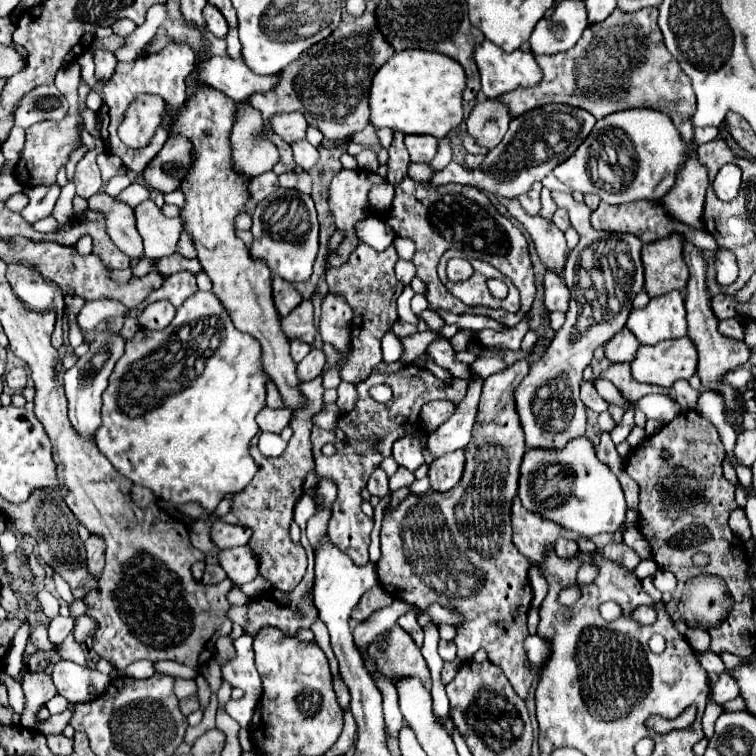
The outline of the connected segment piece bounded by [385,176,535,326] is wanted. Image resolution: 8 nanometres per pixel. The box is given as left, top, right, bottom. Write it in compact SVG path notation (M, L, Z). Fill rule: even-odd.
M409 176L403 178L403 182L395 188L395 200L389 212L385 212L385 220L393 226L397 236L411 238L417 246L417 254L413 258L413 264L417 266L417 276L423 278L427 284L427 300L433 308L445 308L453 314L483 314L493 320L499 320L505 326L515 326L525 312L531 308L535 298L535 280L533 280L533 266L529 260L527 240L521 234L519 228L515 228L509 218L499 214L499 210L489 202L489 198L471 186L439 186L433 188L425 182L415 182ZM449 248L457 248L463 252L479 252L473 254L481 260L487 260L497 270L501 270L507 278L513 280L517 290L521 292L521 310L517 314L509 314L505 310L487 310L487 308L467 308L461 300L451 296L447 288L443 288L439 276L437 276L437 262L441 254Z

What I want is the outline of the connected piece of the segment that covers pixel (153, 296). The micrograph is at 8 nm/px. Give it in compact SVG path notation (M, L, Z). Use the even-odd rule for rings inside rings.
M189 272L171 274L171 276L163 282L163 286L161 286L159 290L151 292L151 294L147 296L147 300L143 300L129 316L131 316L131 318L137 318L137 316L145 310L147 304L157 302L157 300L169 300L173 306L179 308L179 306L183 304L183 300L187 300L187 298L193 296L195 292L197 292L197 284L195 284L195 276L193 276L193 274L189 274Z

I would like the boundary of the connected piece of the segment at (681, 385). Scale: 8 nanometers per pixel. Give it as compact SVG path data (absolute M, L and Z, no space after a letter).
M679 380L679 382L675 382L675 384L671 386L671 394L673 394L673 398L681 404L683 410L695 410L699 392L693 390L693 388L689 386L687 380Z

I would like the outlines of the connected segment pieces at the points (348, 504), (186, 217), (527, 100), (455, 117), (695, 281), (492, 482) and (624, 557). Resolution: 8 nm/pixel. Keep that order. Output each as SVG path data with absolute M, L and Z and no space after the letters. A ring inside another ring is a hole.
M405 364L403 372L393 372L393 374L383 374L383 372L373 372L363 384L357 384L357 404L351 412L341 412L337 420L337 428L343 430L349 436L349 446L343 446L333 430L321 430L319 426L313 426L311 430L311 442L313 442L313 457L315 470L323 478L333 478L337 484L337 498L333 504L333 516L329 520L329 538L339 546L341 552L345 552L351 560L358 566L363 566L369 561L369 534L373 530L373 520L367 518L361 510L361 490L367 486L369 476L373 470L381 464L383 458L389 456L391 446L397 438L405 434L421 434L427 438L427 432L419 426L419 412L425 402L431 400L451 400L451 402L461 402L461 398L467 392L467 380L455 378L451 384L445 384L443 380L435 378L427 368L415 366L415 364ZM371 384L387 384L393 390L393 398L385 404L375 402L369 396ZM325 444L335 446L333 456L323 456L321 448Z
M199 86L193 96L185 102L183 110L171 122L169 132L179 132L187 136L195 144L197 160L191 166L181 190L185 192L185 206L181 208L181 218L187 230L193 236L195 248L199 252L199 262L207 276L213 282L213 294L219 298L227 314L231 316L237 330L251 334L263 352L263 368L269 378L277 384L285 406L299 408L305 404L303 394L299 392L299 378L297 378L297 364L289 354L289 340L279 328L281 316L275 310L271 298L271 272L267 264L253 260L249 256L249 248L235 238L235 216L243 212L243 204L247 202L247 184L251 178L233 172L233 158L231 158L231 128L235 120L239 102L229 100L221 92Z
M643 8L631 14L615 10L603 24L591 24L569 52L535 58L543 68L541 84L499 96L499 100L511 108L513 118L553 102L579 106L595 118L603 118L617 110L653 108L669 114L683 140L691 142L695 92L691 88L691 78L679 68L679 62L663 44L663 34L657 26L657 8Z
M403 50L393 54L373 76L369 92L369 122L403 134L447 136L463 120L465 72L449 56L425 50Z
M685 242L685 262L689 266L689 272L691 272L691 278L689 278L689 284L687 284L687 298L685 298L685 308L687 308L687 324L689 324L689 332L687 336L691 338L691 342L695 344L697 348L697 354L699 354L699 366L697 366L697 374L701 376L701 382L703 382L703 388L713 388L713 390L719 390L723 392L725 396L725 406L737 414L743 404L735 404L735 396L737 396L737 390L731 388L731 386L723 386L719 384L719 378L725 376L729 370L745 364L749 358L751 358L751 350L747 350L747 344L744 341L731 340L731 338L725 338L723 334L719 334L717 330L717 320L711 312L711 296L707 294L707 282L705 282L705 260L701 256L701 250L695 248L693 244Z
M547 326L545 334L541 336L541 340L545 342L537 346L533 356L523 358L507 370L483 380L479 412L475 418L473 438L465 446L465 472L459 484L445 494L411 494L395 510L387 512L381 528L381 558L377 562L379 584L383 584L385 592L393 598L397 596L421 610L427 610L433 602L459 610L465 616L465 622L457 628L457 644L465 644L471 650L485 648L488 659L503 670L515 694L523 700L527 698L529 686L533 682L533 674L527 668L529 660L523 650L523 640L527 636L525 620L531 604L531 586L527 586L525 582L529 560L519 554L519 550L511 542L511 502L519 488L519 464L523 460L523 452L527 450L527 444L523 428L519 424L519 416L515 412L513 394L529 372L529 364L539 360L553 334L555 332ZM441 516L445 518L449 536L441 536Z
M611 542L611 544L607 544L607 546L603 548L603 554L605 554L605 558L611 558L613 562L623 564L623 566L629 568L629 570L633 570L633 568L641 562L641 558L635 554L635 550L629 548L625 542L621 542L621 544Z

